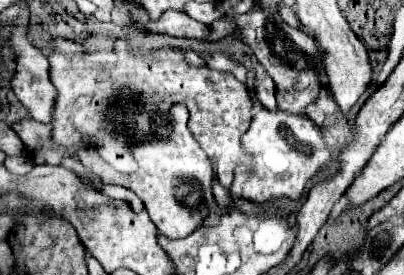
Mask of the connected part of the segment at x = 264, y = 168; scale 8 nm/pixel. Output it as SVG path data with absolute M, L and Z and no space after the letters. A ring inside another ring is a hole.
M261 108L245 132L243 144L245 150L253 154L253 164L241 164L241 168L237 168L237 176L229 188L231 200L251 200L255 204L267 204L271 200L301 202L307 184L327 170L327 160L331 160L321 128L309 116L293 112L269 112Z

